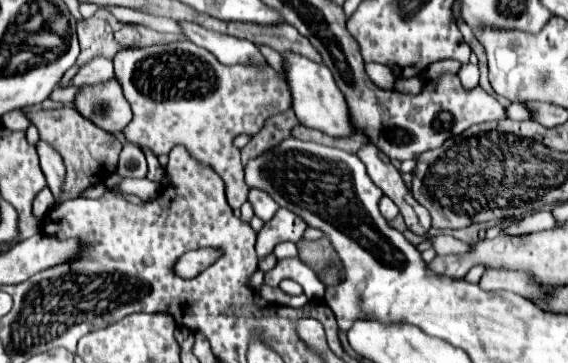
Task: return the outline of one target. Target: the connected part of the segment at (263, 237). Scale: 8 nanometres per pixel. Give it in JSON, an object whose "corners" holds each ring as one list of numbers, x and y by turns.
{"corners":[[279,208,277,214,257,234,257,246,255,246,257,256,259,258,269,256,279,242,285,240,299,242,305,230,307,230,307,222,303,222,303,218,299,218,287,208]]}

